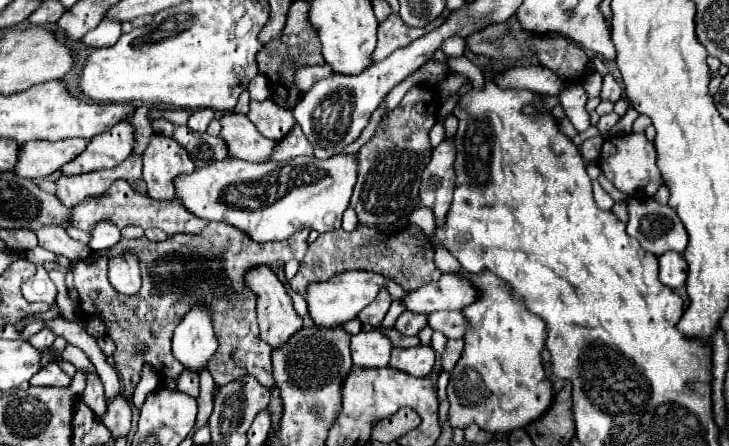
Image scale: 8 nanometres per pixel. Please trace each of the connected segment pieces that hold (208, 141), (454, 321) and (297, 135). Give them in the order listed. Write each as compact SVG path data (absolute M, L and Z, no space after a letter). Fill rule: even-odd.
M167 120L153 122L153 130L179 140L179 144L183 144L187 148L187 152L197 168L203 168L211 160L223 160L227 156L227 144L223 142L223 138L213 138L207 132L205 134L191 132L191 128L177 126Z
M457 310L457 312L433 312L427 316L427 324L433 328L433 330L439 330L443 332L447 338L463 338L467 328L469 328L469 322L465 320L465 316Z
M295 124L291 128L291 132L287 136L283 136L281 142L275 144L273 148L273 154L271 154L271 160L289 160L293 156L309 156L313 152L311 144L305 140L305 136L301 134L301 128Z

